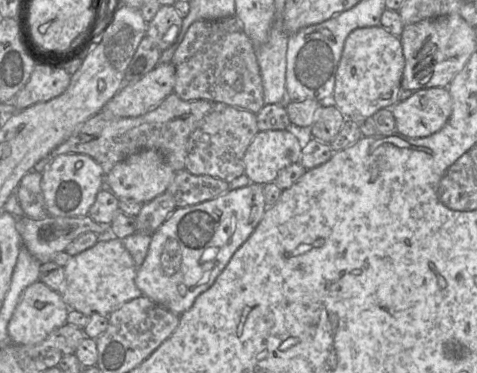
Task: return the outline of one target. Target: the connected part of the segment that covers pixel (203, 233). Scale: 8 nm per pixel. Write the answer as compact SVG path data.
M250 183L195 205L176 207L153 233L146 258L137 270L135 284L142 295L178 315L189 310L196 298L214 283L236 250L261 221L266 211L264 185Z

